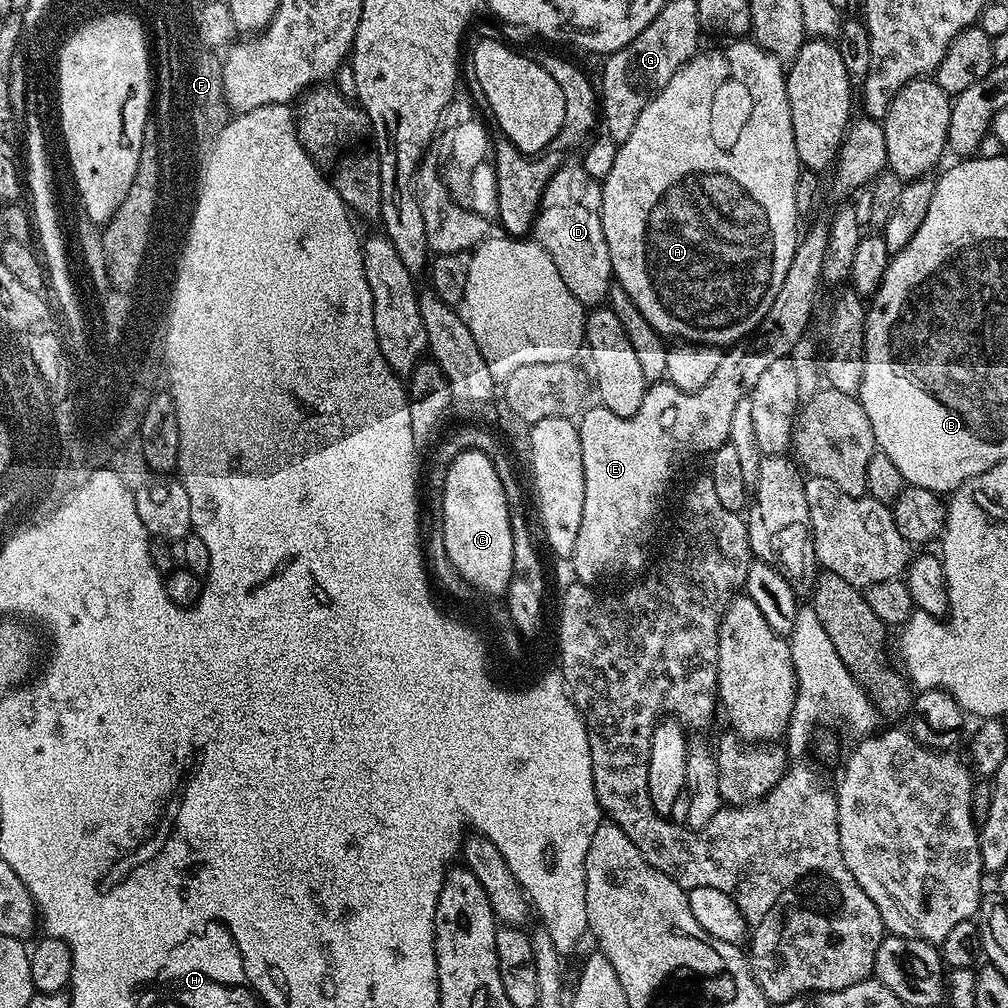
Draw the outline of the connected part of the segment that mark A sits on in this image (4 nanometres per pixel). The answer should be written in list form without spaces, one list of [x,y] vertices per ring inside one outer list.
[[[736,38],[728,42],[725,48],[712,48],[709,52],[704,51],[697,51],[692,59],[680,67],[678,74],[674,74],[674,78],[670,78],[670,82],[666,82],[666,86],[649,102],[646,110],[642,110],[642,114],[638,114],[638,122],[634,122],[634,131],[630,133],[630,138],[626,138],[617,147],[616,157],[614,158],[614,170],[610,170],[610,174],[602,181],[600,217],[602,218],[602,234],[606,234],[606,246],[610,250],[610,262],[612,263],[612,274],[615,283],[620,284],[622,290],[626,290],[626,294],[630,294],[630,302],[634,302],[634,306],[638,306],[638,310],[642,310],[642,318],[646,318],[646,322],[650,322],[650,326],[654,326],[656,333],[665,338],[676,336],[672,338],[680,342],[731,346],[737,340],[742,340],[745,336],[756,331],[756,327],[766,318],[774,298],[778,298],[778,290],[782,290],[782,282],[786,282],[786,270],[790,270],[790,258],[794,258],[794,250],[798,243],[798,228],[796,232],[796,219],[798,219],[796,183],[800,177],[802,165],[798,158],[798,150],[794,146],[794,126],[790,118],[790,102],[786,94],[786,72],[780,61],[776,60],[766,50],[762,50],[748,38]]]

